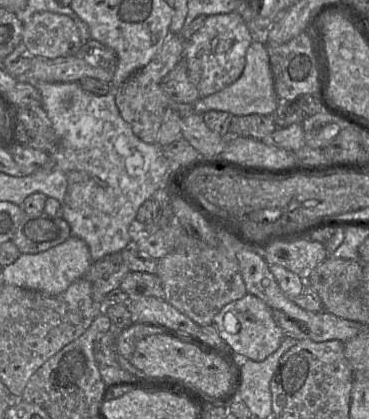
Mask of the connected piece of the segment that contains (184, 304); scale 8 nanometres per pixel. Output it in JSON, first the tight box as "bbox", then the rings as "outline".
{"bbox":[157,236,247,327],"outline":[[[181,236],[178,247],[158,260],[157,275],[162,283],[162,297],[200,327],[212,325],[214,317],[225,305],[247,294],[235,252],[227,251],[222,244],[211,247],[191,236]]]}

